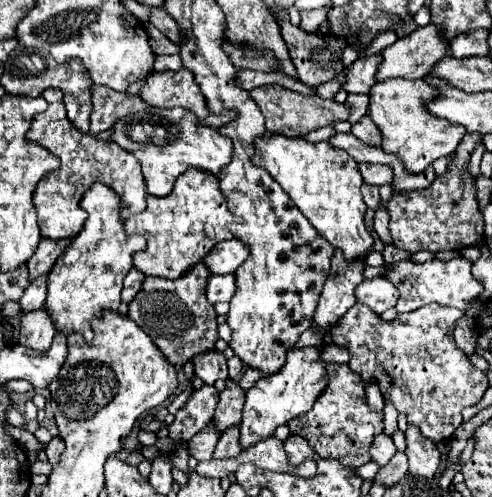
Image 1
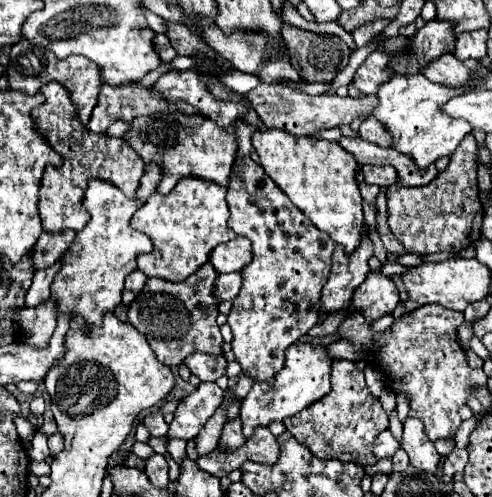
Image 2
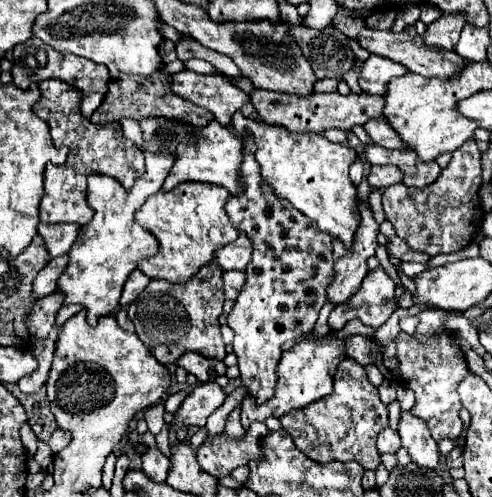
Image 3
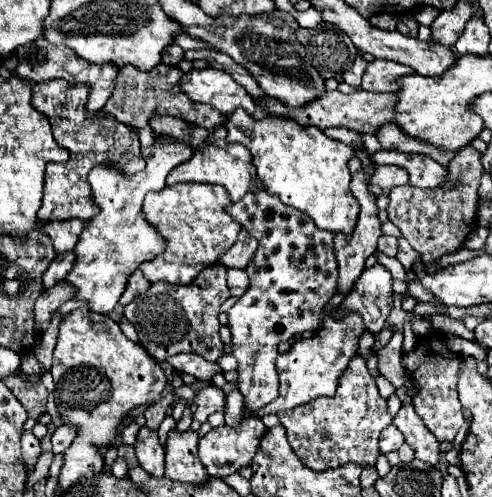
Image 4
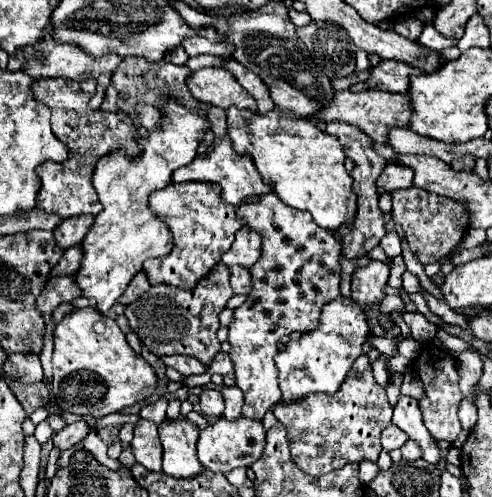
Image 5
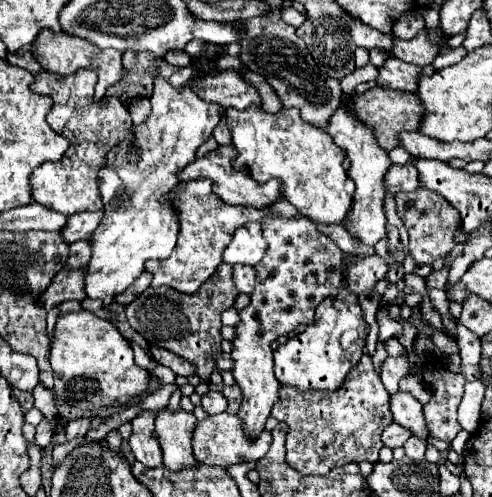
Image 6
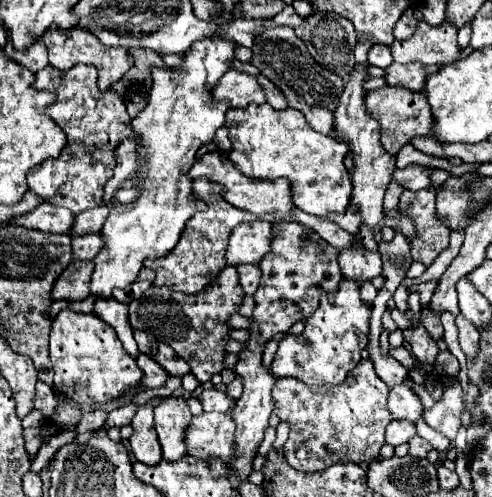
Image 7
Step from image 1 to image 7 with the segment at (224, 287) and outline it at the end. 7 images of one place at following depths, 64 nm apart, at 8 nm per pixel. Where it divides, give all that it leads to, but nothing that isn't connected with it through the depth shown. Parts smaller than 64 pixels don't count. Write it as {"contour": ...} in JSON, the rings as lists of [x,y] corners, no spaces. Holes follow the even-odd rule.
{"contour":[[[240,264],[236,266],[240,274],[240,284],[246,294],[254,294],[260,286],[260,266],[258,264]]]}

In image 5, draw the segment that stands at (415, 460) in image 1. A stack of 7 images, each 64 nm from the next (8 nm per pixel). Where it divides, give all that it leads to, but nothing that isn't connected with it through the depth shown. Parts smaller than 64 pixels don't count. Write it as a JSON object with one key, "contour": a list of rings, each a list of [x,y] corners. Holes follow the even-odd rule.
{"contour":[[[400,396],[398,404],[394,406],[394,418],[392,422],[402,428],[410,440],[416,440],[424,452],[424,460],[436,464],[440,460],[440,450],[436,446],[436,440],[430,436],[430,432],[426,430],[424,422],[422,422],[422,412],[418,406],[416,398],[410,396]]]}

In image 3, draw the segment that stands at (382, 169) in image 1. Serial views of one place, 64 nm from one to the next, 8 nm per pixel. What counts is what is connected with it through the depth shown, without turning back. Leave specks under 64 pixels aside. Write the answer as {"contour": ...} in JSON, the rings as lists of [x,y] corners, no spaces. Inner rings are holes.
{"contour":[[[372,166],[368,184],[374,188],[386,188],[386,186],[402,182],[402,178],[404,178],[404,174],[396,166]]]}

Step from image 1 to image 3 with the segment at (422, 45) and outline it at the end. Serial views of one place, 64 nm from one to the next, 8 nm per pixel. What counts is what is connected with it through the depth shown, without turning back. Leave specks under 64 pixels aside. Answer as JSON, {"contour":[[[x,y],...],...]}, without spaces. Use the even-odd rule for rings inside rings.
{"contour":[[[440,16],[436,22],[428,26],[422,38],[428,46],[440,46],[446,50],[454,50],[464,24],[466,24],[464,16]]]}

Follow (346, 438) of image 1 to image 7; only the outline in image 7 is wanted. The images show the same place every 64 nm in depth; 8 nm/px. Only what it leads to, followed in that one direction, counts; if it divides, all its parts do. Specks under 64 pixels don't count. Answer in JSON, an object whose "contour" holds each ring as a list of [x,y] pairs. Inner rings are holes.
{"contour":[[[362,360],[344,384],[332,386],[308,386],[300,380],[284,378],[276,380],[272,388],[274,414],[290,424],[290,440],[284,446],[288,464],[300,472],[320,472],[338,462],[372,462],[380,456],[384,442],[384,430],[392,420],[386,408],[388,386],[378,378],[372,360]]]}

